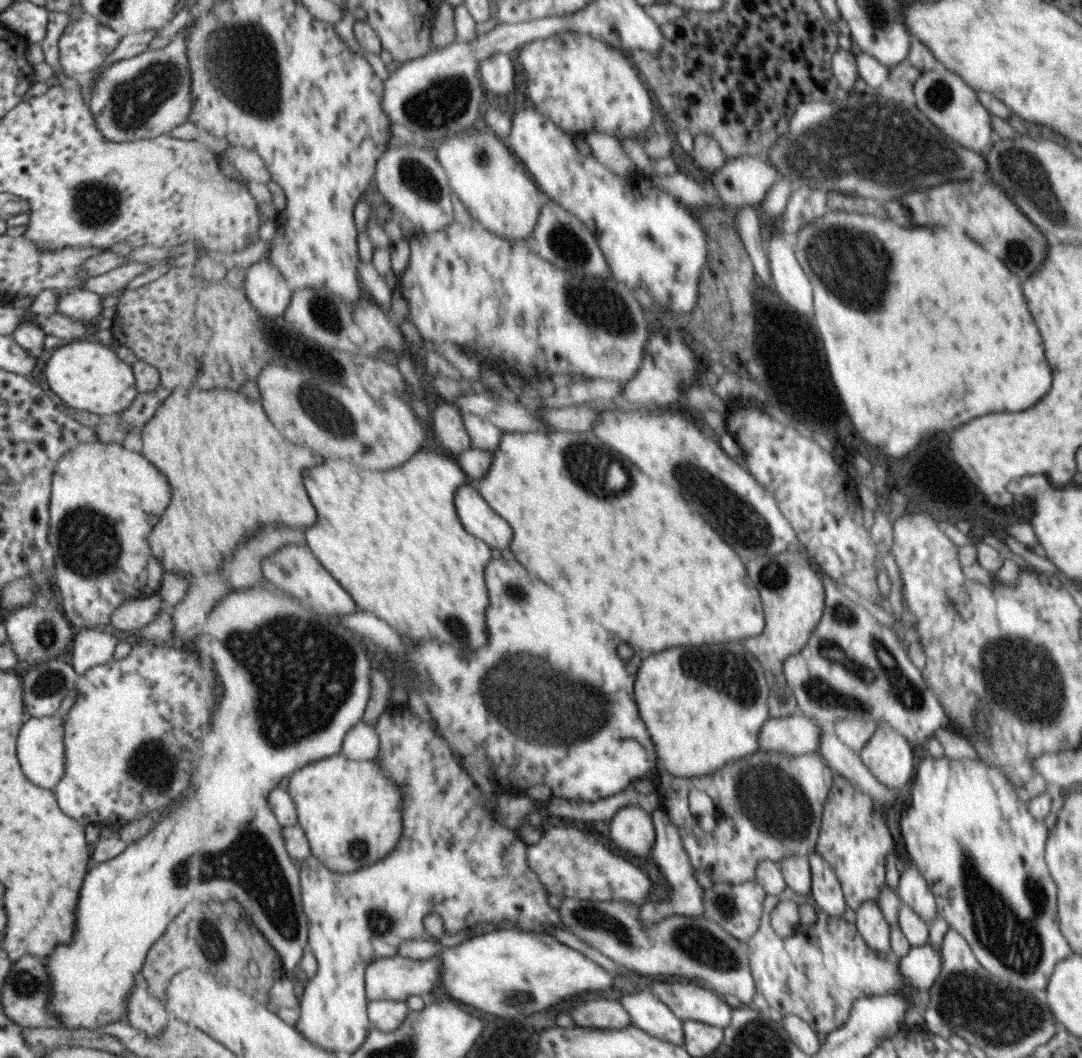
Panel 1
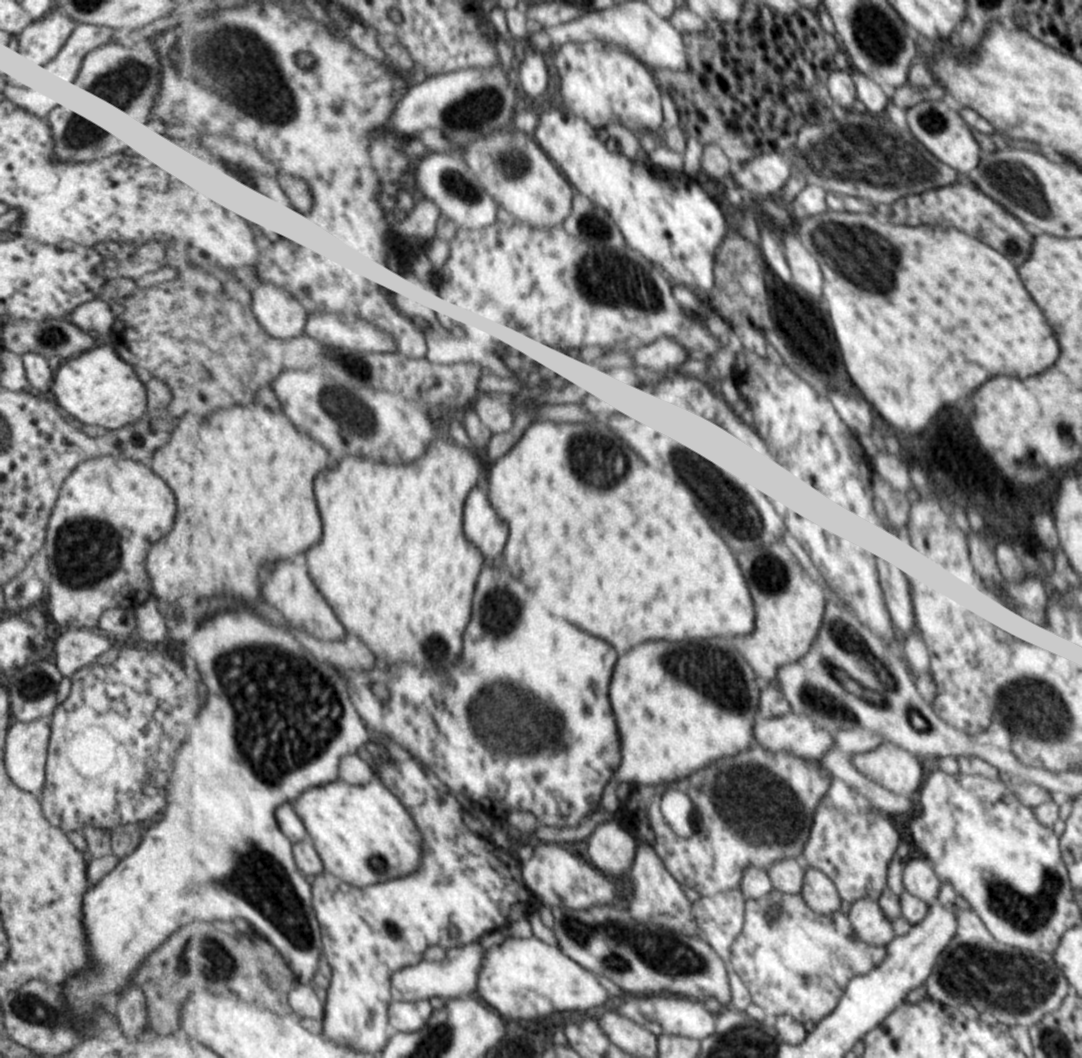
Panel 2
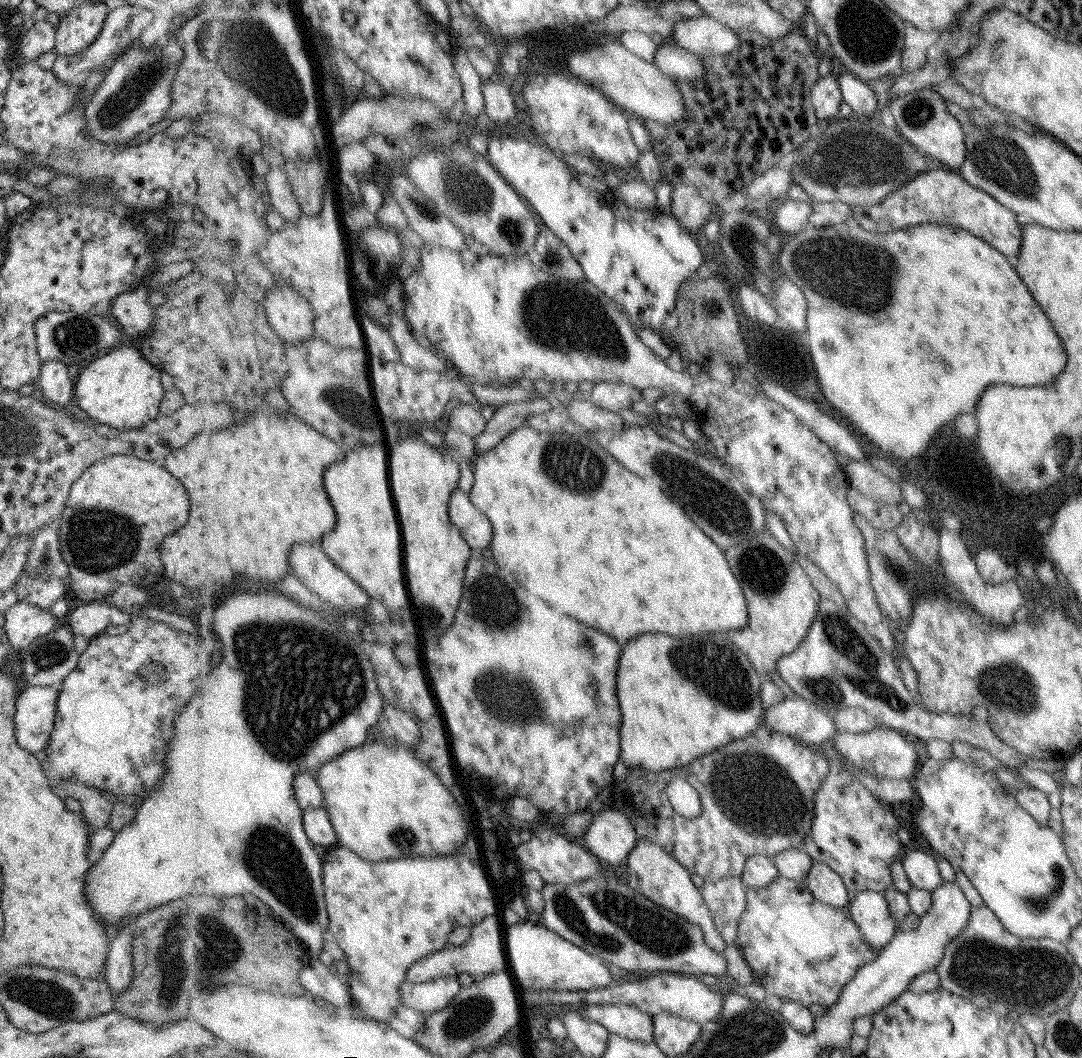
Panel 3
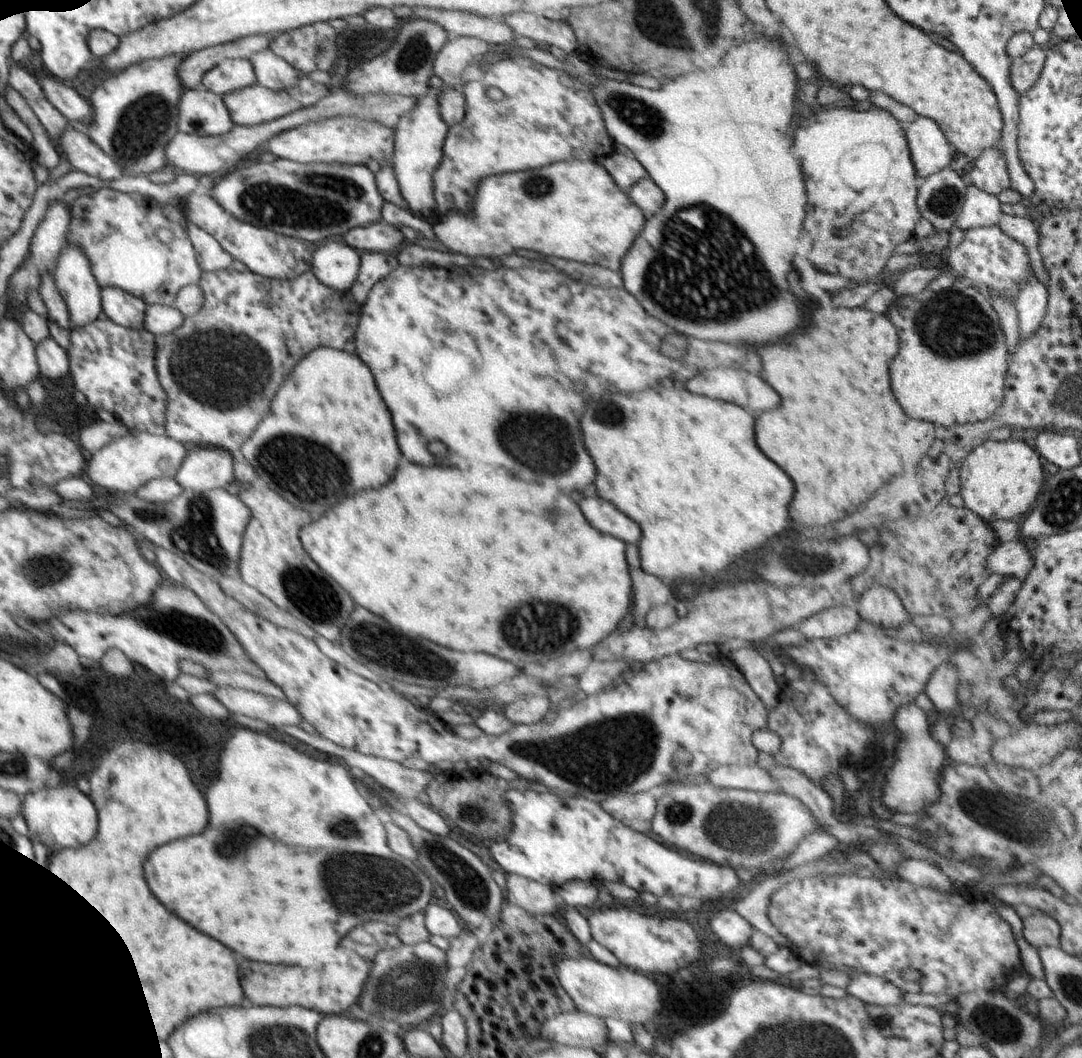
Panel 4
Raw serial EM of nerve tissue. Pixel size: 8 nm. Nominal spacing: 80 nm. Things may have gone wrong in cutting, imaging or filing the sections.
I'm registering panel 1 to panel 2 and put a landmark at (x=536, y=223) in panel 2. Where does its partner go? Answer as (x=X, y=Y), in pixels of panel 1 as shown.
(x=503, y=230)

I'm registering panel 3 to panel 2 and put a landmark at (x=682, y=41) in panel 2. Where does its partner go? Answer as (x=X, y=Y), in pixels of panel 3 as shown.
(x=660, y=79)

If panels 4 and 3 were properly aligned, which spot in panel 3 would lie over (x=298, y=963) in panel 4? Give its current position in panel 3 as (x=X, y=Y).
(x=953, y=225)

